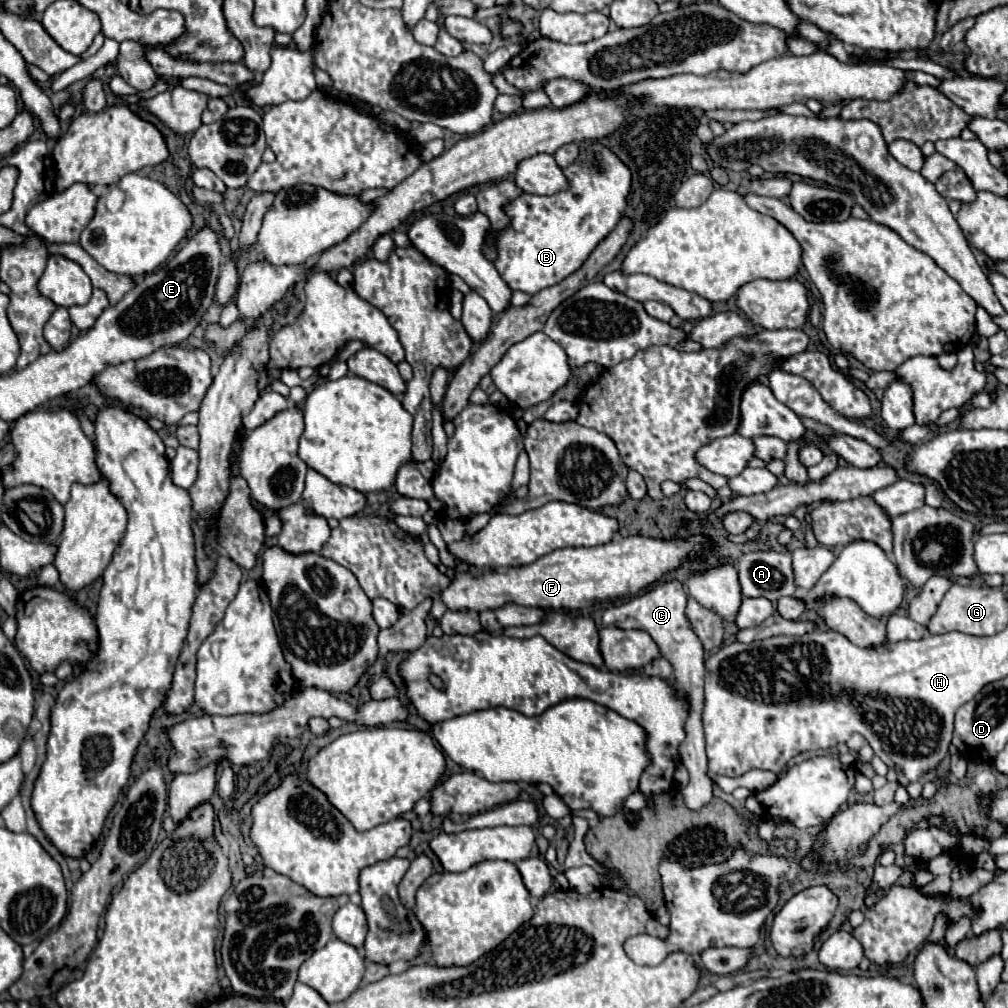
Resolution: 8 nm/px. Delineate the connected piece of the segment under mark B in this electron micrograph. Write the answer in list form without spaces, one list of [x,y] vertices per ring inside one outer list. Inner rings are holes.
[[[601,142],[581,148],[579,158],[563,168],[563,174],[569,182],[567,190],[559,190],[551,196],[519,194],[505,204],[509,224],[485,234],[485,240],[493,240],[497,250],[493,264],[511,290],[533,296],[579,270],[625,212],[631,190],[631,170]]]

